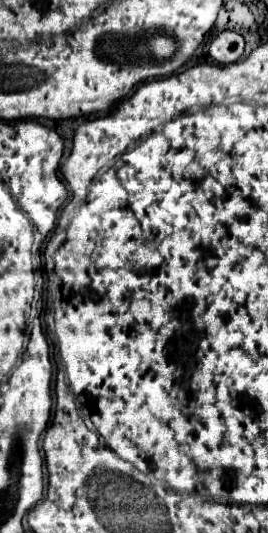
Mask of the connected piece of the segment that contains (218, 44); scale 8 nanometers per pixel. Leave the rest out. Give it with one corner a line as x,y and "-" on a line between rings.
235,30
221,32
209,46
211,58
217,62
223,62
223,64
237,62
243,56
243,50
245,50
245,40

